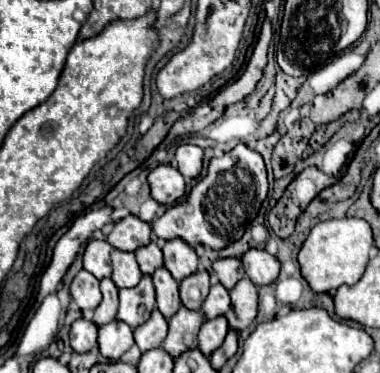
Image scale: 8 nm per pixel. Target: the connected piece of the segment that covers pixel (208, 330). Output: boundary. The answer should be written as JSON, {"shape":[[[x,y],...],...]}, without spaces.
{"shape":[[[216,317],[212,321],[206,321],[198,333],[198,349],[210,357],[212,351],[216,351],[228,333],[228,321],[226,317]]]}

